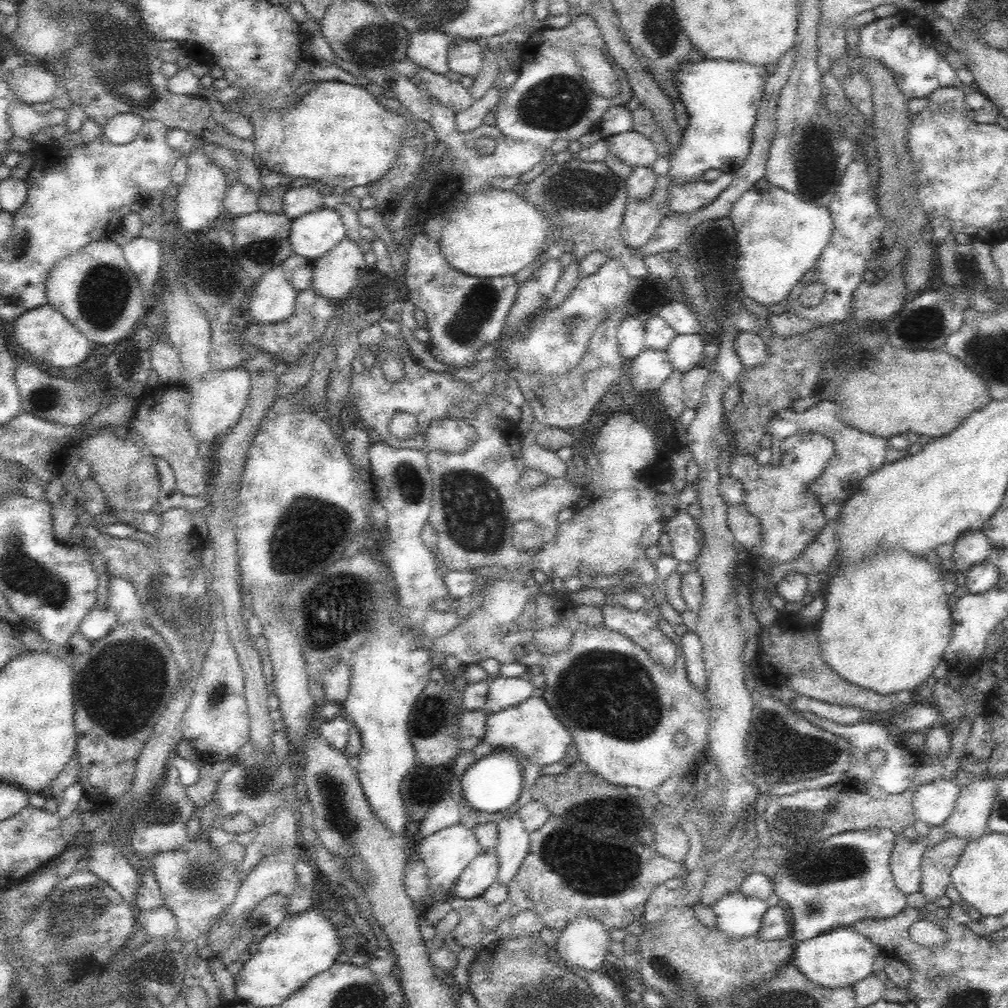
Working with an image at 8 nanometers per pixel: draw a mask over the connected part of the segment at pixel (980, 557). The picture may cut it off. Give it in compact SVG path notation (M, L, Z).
M981 530L966 532L964 536L956 540L951 560L954 562L956 570L965 574L976 564L987 561L992 550L992 543Z

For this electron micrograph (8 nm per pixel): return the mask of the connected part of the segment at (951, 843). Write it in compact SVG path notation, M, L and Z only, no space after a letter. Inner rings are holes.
M950 834L946 840L936 844L934 848L926 849L921 858L922 880L919 892L924 895L927 903L933 903L945 896L951 884L951 870L956 866L968 843L968 840Z

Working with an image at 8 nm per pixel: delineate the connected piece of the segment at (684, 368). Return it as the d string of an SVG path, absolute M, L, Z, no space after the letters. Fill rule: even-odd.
M677 334L677 336L666 347L668 360L673 370L685 373L699 365L704 358L702 334Z

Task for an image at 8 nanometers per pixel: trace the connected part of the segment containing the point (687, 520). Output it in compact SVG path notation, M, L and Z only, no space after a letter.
M678 511L670 520L662 523L662 532L667 533L672 545L672 557L690 564L702 550L703 532L687 511Z

